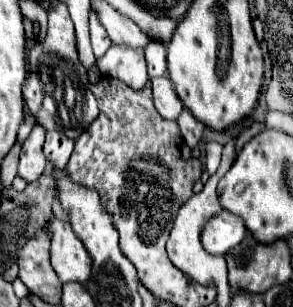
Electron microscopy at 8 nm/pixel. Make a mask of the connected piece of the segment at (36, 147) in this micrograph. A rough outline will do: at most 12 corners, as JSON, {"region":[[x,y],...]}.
{"region":[[34,125],[20,151],[18,175],[32,183],[46,167],[44,127]]}

